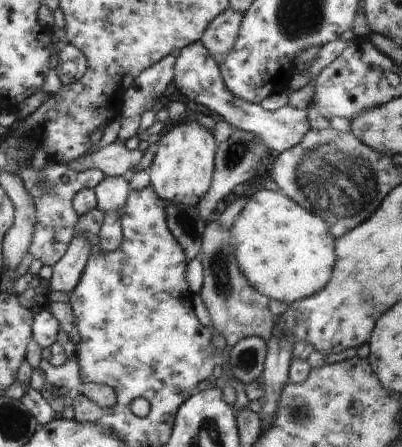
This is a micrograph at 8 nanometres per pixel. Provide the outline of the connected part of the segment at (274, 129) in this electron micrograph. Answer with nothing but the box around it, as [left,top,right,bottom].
[172,41,310,154]

